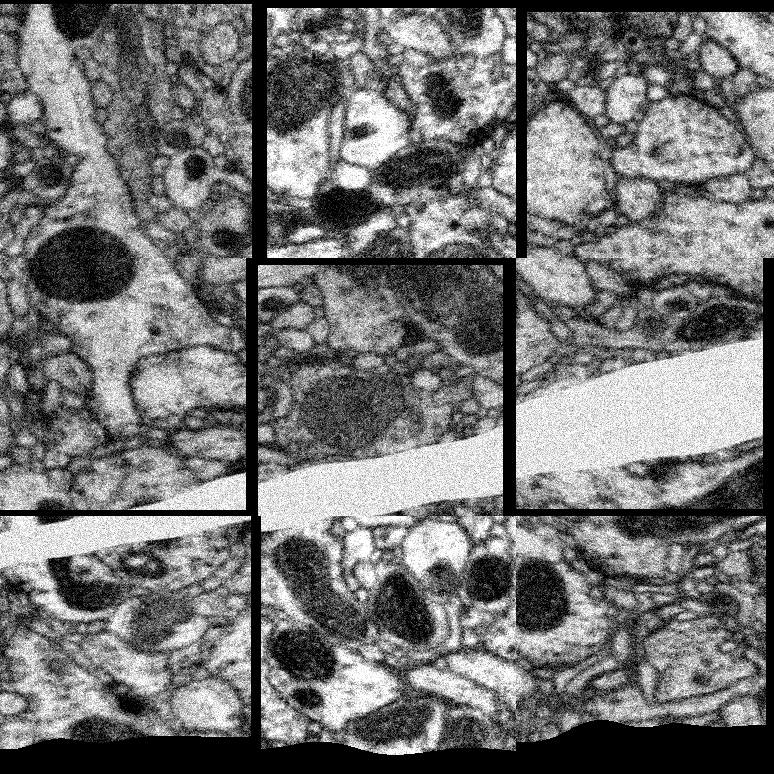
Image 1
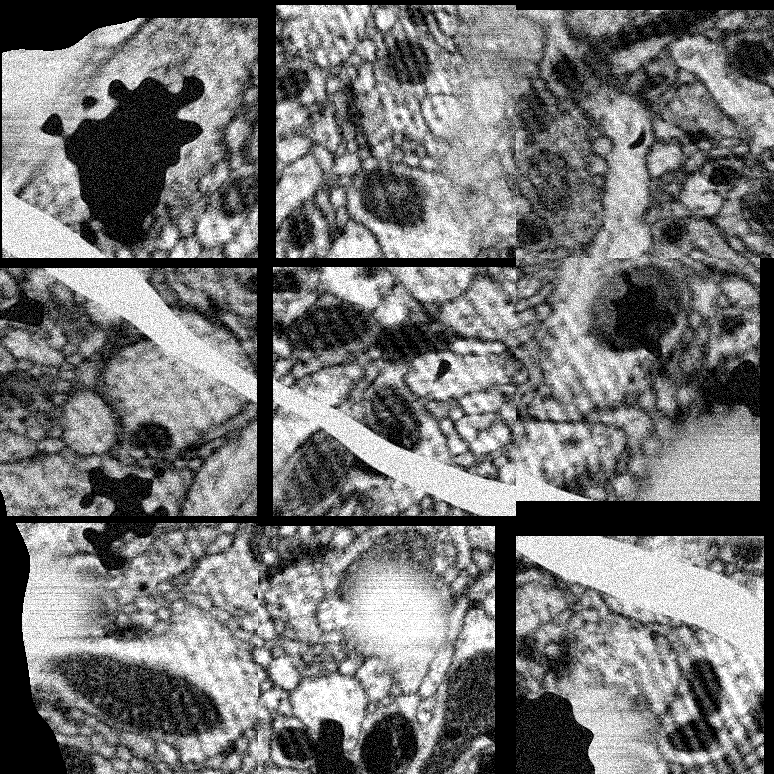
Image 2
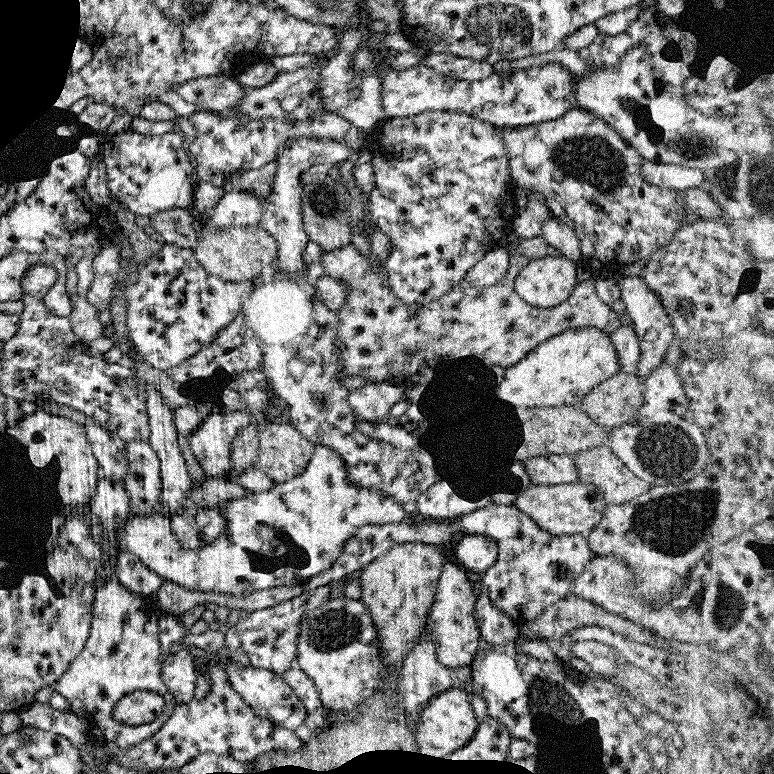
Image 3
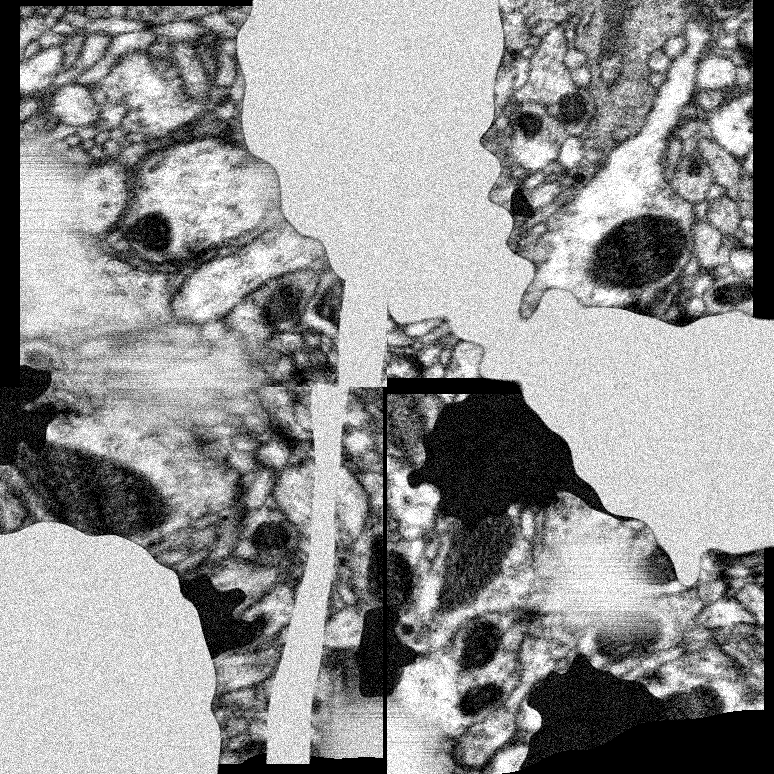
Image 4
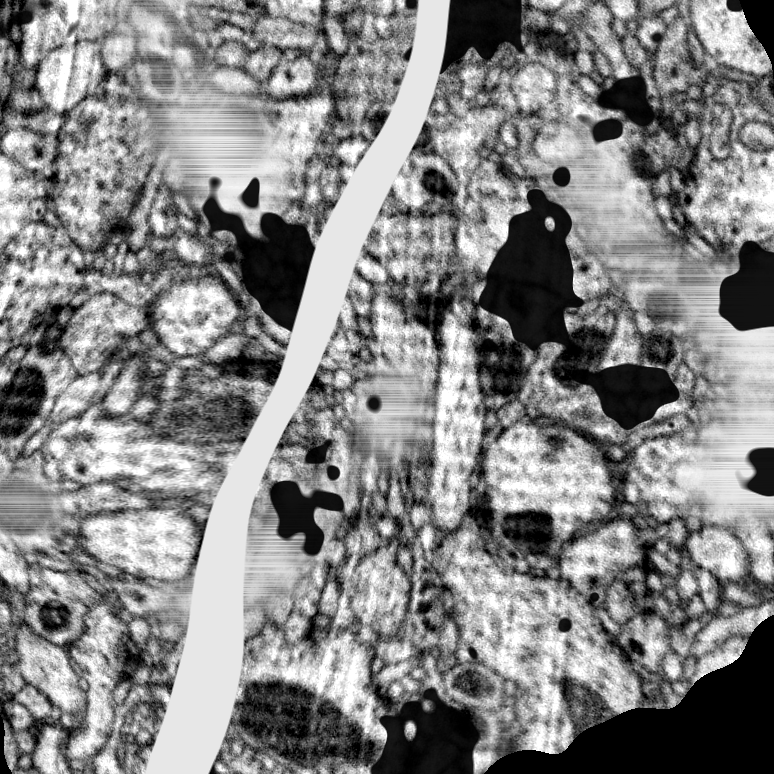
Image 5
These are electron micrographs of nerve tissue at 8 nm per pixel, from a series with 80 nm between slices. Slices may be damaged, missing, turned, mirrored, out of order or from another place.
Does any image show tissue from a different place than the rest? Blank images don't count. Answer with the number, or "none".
3

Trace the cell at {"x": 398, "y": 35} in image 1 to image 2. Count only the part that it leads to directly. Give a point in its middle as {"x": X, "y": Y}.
{"x": 296, "y": 184}

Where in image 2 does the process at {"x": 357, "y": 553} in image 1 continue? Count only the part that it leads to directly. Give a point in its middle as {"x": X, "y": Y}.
{"x": 410, "y": 666}

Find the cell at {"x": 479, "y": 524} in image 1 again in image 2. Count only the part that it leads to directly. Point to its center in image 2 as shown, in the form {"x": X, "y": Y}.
{"x": 286, "y": 671}

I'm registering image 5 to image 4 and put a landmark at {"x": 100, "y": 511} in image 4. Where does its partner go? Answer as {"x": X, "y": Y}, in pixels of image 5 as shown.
{"x": 286, "y": 734}

